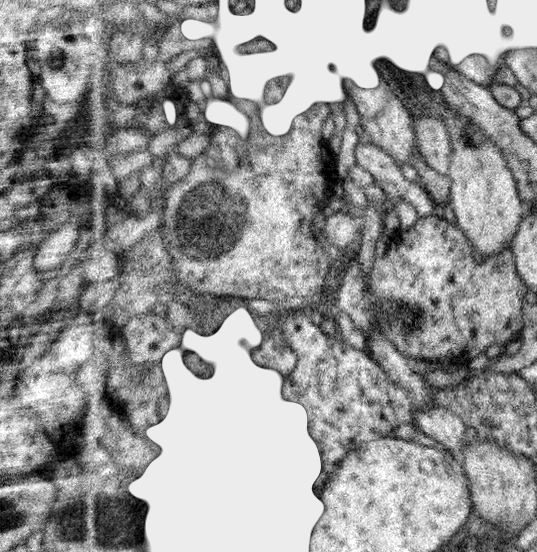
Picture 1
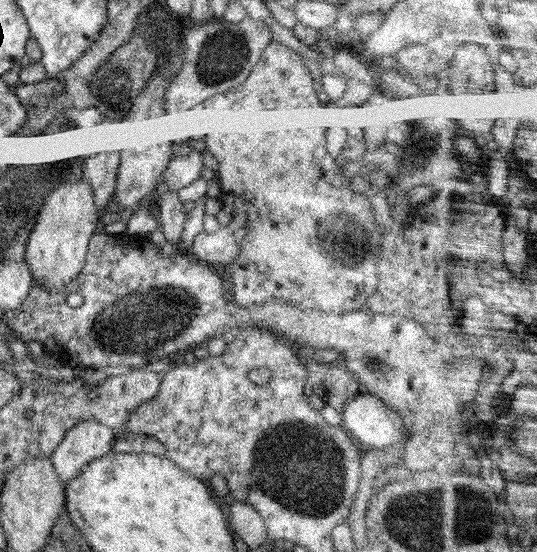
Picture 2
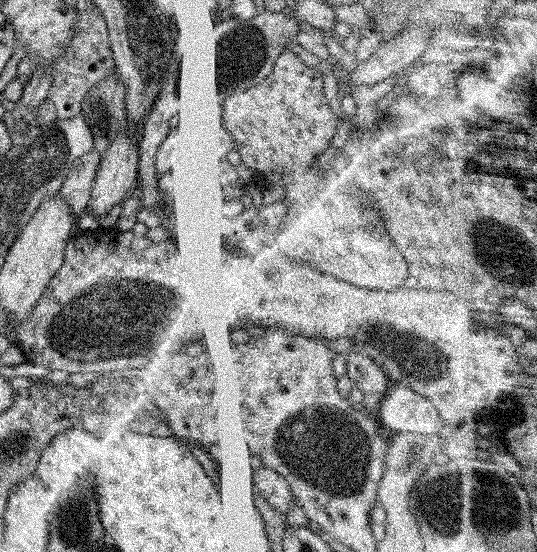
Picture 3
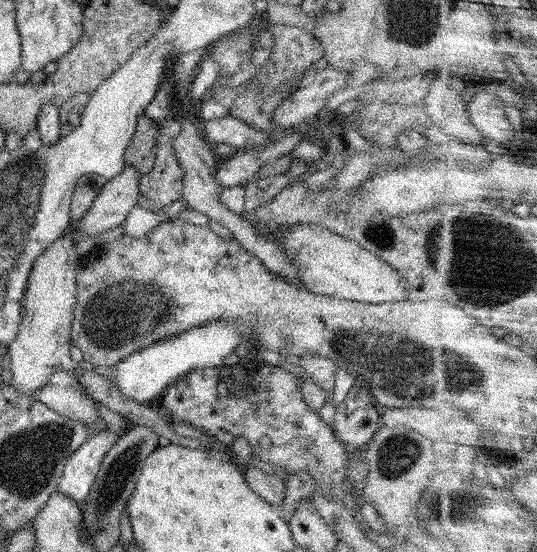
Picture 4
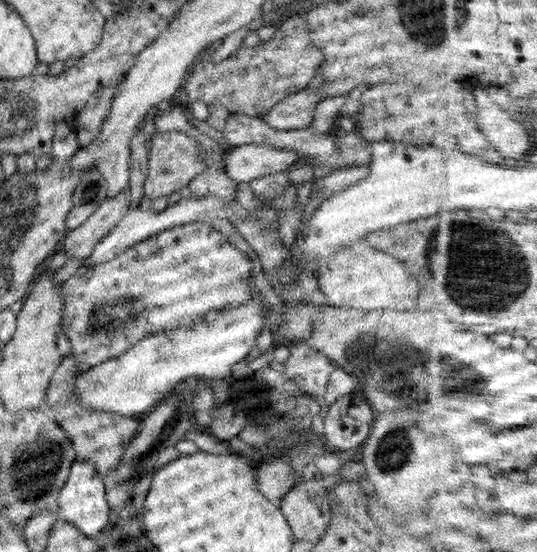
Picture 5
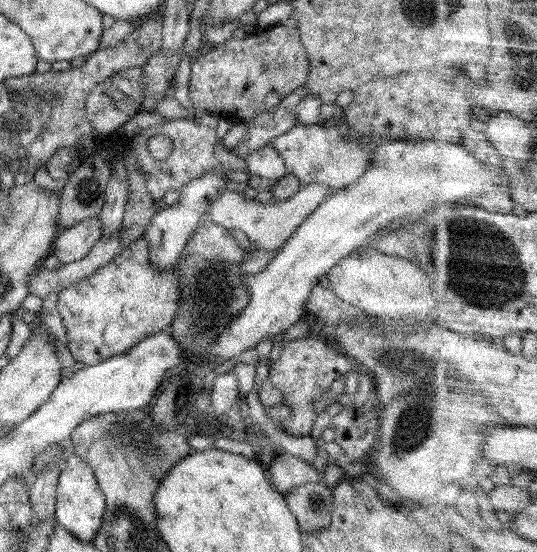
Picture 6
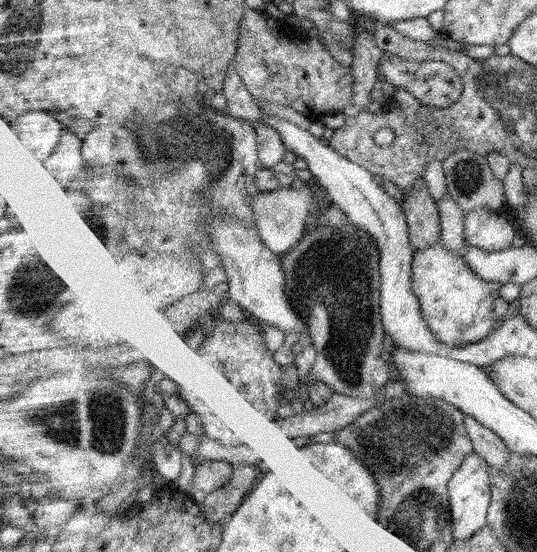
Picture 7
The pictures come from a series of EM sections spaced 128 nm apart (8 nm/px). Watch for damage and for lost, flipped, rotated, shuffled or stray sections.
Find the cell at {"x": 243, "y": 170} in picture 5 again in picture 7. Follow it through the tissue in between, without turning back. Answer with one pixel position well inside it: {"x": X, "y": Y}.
{"x": 271, "y": 150}

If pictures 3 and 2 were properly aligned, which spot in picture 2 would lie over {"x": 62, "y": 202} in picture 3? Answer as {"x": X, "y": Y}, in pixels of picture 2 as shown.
{"x": 80, "y": 209}

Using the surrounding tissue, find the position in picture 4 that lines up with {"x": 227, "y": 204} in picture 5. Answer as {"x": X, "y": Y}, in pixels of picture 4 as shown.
{"x": 226, "y": 206}

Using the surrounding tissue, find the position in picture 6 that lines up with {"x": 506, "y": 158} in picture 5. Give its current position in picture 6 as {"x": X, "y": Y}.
{"x": 500, "y": 148}

